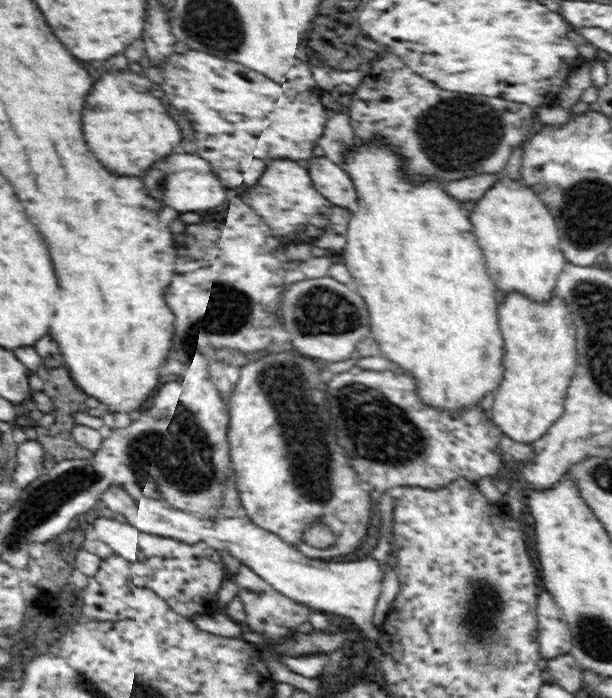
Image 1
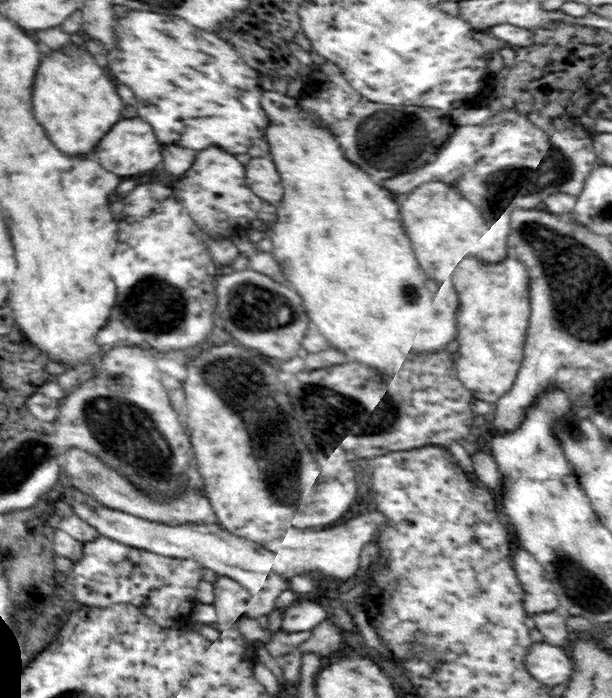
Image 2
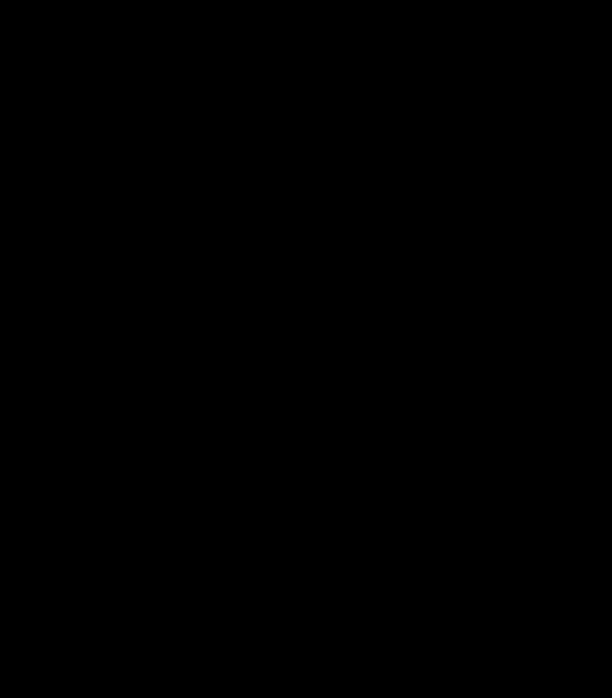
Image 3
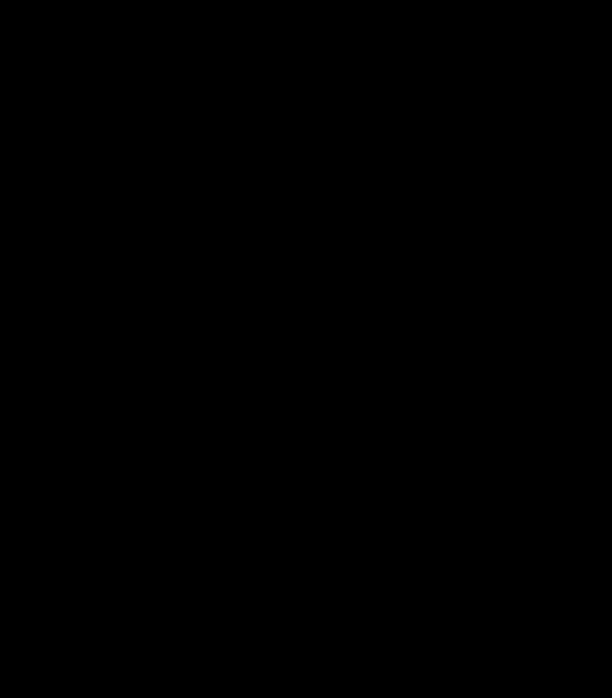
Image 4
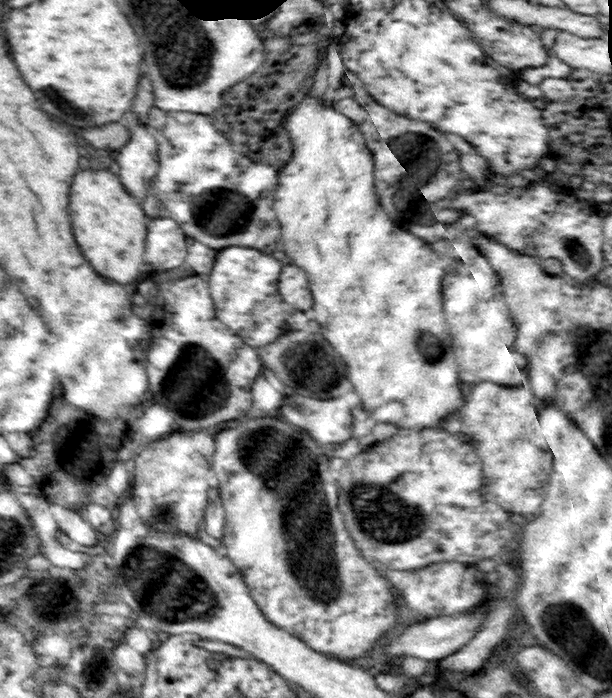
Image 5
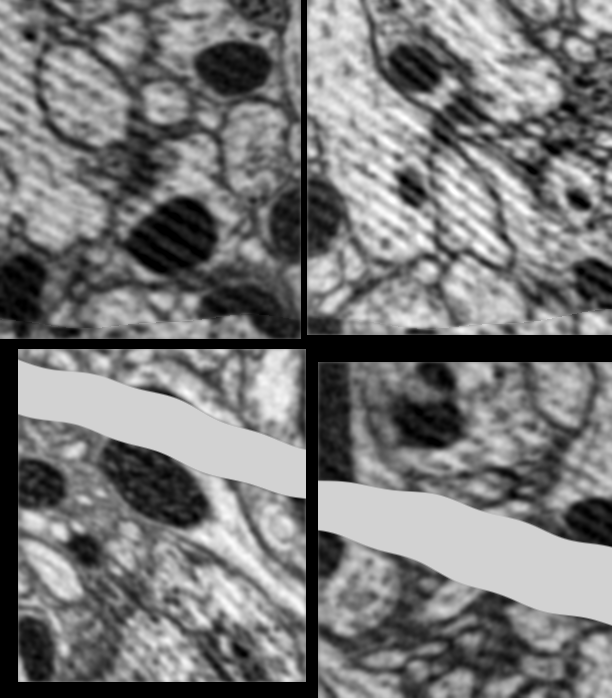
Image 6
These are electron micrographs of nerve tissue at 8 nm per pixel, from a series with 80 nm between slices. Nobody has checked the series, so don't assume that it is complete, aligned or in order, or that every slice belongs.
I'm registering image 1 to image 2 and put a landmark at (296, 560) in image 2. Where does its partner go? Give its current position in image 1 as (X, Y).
(314, 593)

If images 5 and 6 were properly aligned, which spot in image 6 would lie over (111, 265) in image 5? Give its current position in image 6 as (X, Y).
(82, 125)

